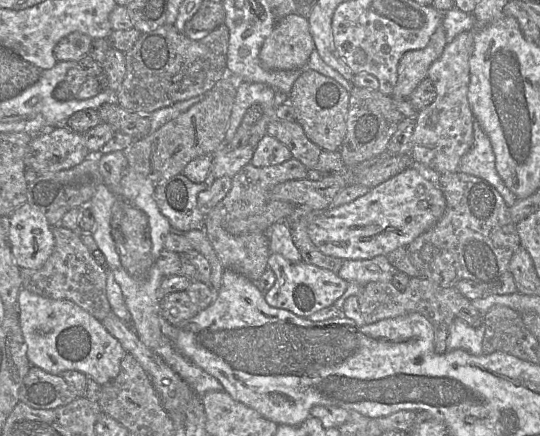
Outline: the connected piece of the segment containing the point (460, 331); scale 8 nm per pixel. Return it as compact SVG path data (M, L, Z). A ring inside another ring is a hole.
M455 318L446 339L447 351L463 349L472 355L482 355L485 326L470 326L461 318Z

